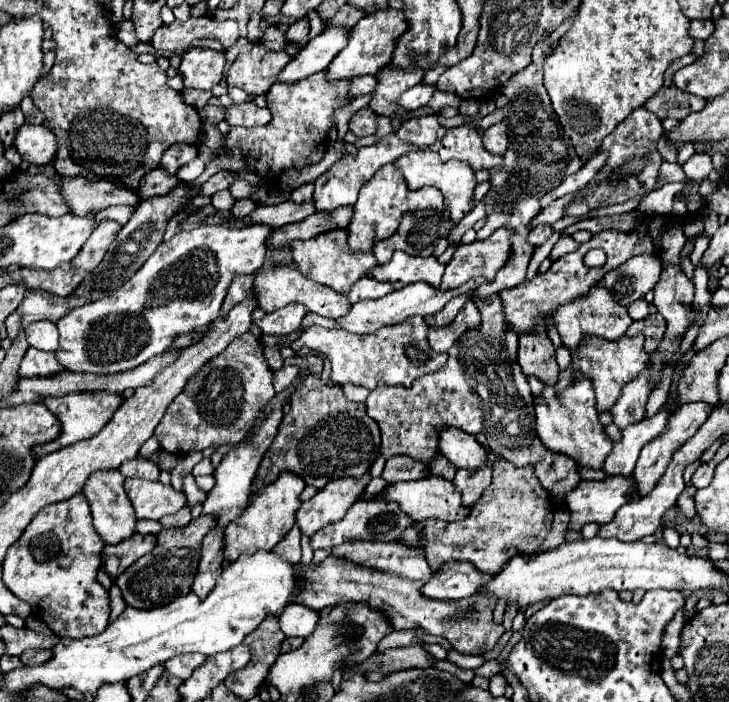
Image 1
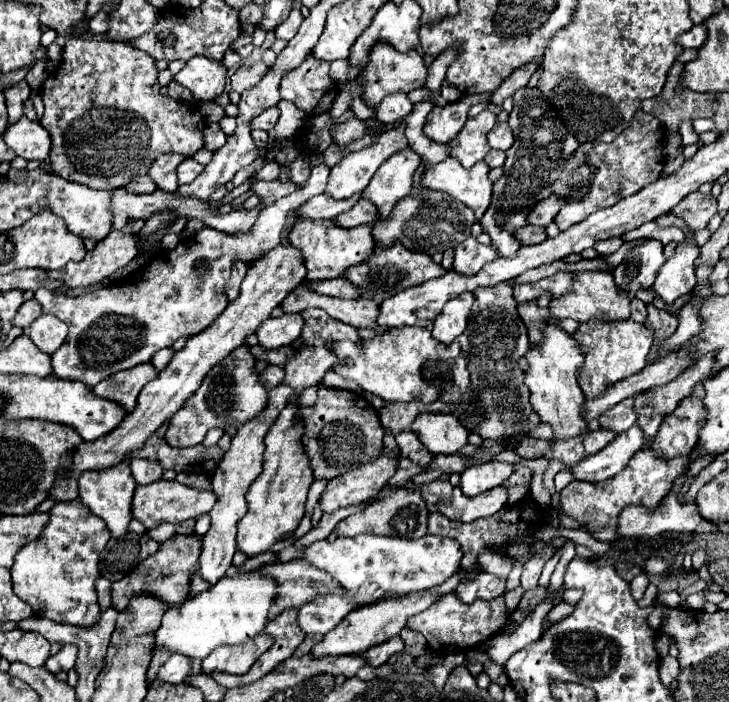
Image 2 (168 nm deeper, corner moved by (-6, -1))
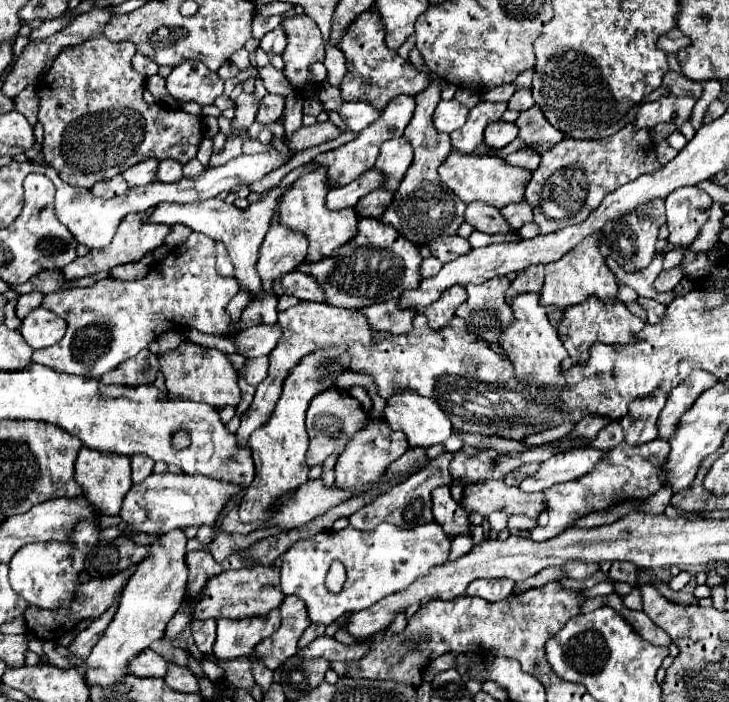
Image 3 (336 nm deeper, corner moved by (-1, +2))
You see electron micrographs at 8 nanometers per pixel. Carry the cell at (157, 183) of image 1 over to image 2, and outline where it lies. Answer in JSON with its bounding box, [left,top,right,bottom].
[124,176,156,194]

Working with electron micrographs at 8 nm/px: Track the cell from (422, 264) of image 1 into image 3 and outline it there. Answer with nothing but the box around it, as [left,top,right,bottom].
[299,217,423,309]

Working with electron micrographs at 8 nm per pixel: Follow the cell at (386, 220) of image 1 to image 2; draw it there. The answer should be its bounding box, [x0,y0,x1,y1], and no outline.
[362,148,420,220]

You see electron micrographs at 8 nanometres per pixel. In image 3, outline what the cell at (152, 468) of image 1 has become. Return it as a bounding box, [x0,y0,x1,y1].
[131,455,155,483]

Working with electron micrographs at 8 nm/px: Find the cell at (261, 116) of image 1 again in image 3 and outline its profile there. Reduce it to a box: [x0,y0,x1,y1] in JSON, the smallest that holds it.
[257,93,285,125]

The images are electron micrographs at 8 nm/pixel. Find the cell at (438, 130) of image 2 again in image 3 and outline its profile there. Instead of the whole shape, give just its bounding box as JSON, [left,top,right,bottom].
[433,99,469,133]

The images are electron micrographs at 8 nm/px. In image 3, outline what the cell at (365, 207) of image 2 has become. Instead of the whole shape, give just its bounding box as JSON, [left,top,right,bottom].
[353,189,393,217]

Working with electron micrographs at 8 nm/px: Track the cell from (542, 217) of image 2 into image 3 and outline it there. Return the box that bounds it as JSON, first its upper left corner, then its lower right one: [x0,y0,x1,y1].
[501,199,533,229]

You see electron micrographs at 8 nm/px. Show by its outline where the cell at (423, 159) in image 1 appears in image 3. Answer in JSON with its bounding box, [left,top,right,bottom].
[439,151,531,209]

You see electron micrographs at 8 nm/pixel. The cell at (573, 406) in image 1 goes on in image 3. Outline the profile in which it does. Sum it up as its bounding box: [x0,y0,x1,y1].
[499,293,569,391]

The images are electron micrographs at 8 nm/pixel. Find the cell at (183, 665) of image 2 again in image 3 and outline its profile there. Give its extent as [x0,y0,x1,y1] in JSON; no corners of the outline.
[129,649,169,677]

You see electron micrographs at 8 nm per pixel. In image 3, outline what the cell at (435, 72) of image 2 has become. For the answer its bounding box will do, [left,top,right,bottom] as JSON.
[381,79,467,247]

